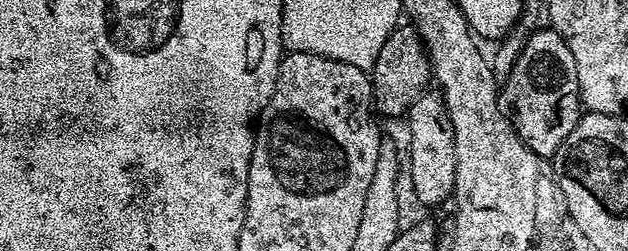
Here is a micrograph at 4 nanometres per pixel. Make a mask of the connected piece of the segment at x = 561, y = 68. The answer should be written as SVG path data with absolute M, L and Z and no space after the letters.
M544 28L531 33L525 39L525 46L519 52L519 60L511 68L511 76L500 87L499 102L505 112L505 117L515 128L515 132L541 158L552 159L557 149L563 144L567 136L575 128L575 124L581 119L583 107L581 93L579 92L579 76L575 72L575 56L571 56L571 48L559 36L559 32L552 28Z

